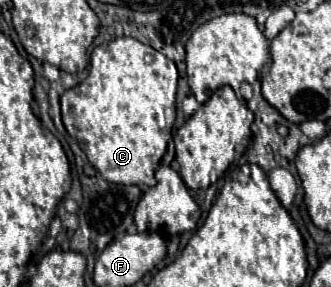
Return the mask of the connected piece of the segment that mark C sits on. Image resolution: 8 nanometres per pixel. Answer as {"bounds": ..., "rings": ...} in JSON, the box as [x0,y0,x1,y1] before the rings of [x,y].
{"bounds":[60,37,176,187],"rings":[[[118,37],[110,43],[98,45],[92,51],[88,77],[80,85],[64,91],[64,95],[60,97],[60,110],[66,131],[78,141],[88,161],[100,171],[102,177],[106,177],[106,181],[146,187],[152,187],[156,183],[154,171],[158,169],[160,159],[173,137],[176,83],[176,65],[150,45],[144,45],[132,37]]]}

